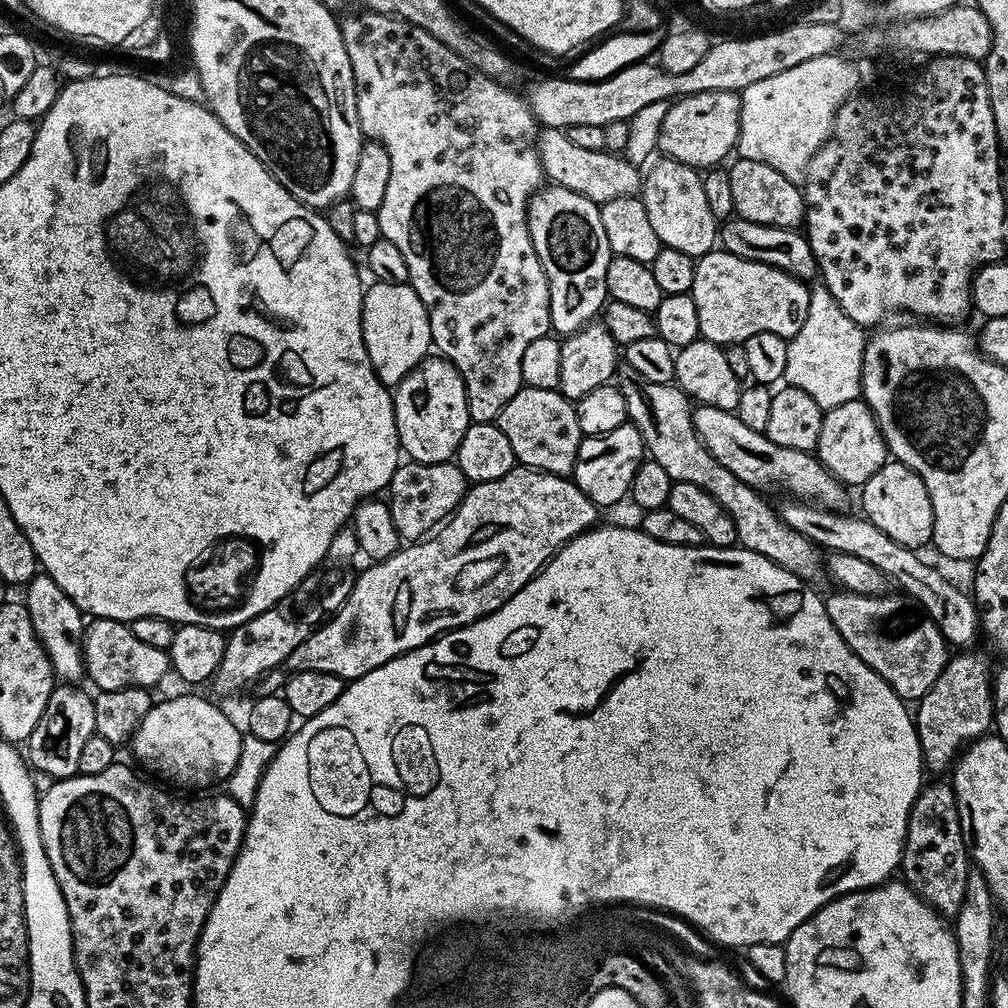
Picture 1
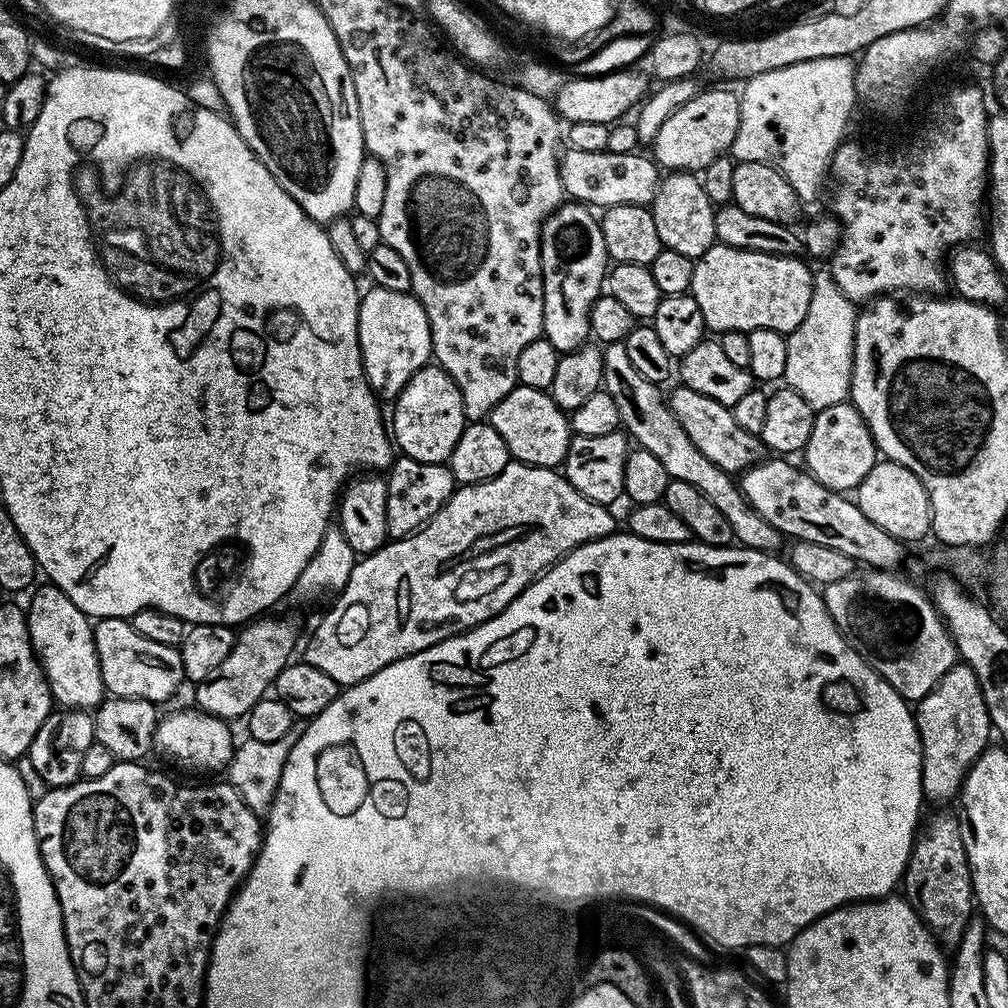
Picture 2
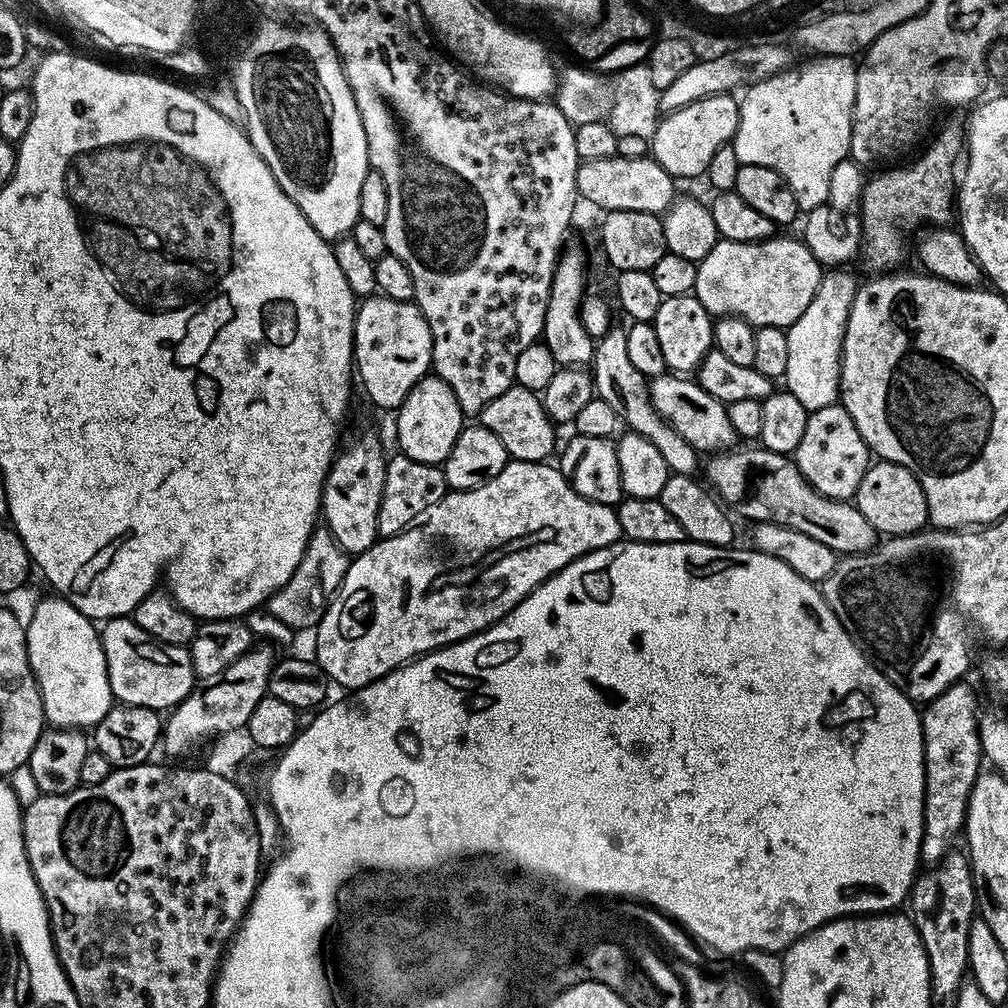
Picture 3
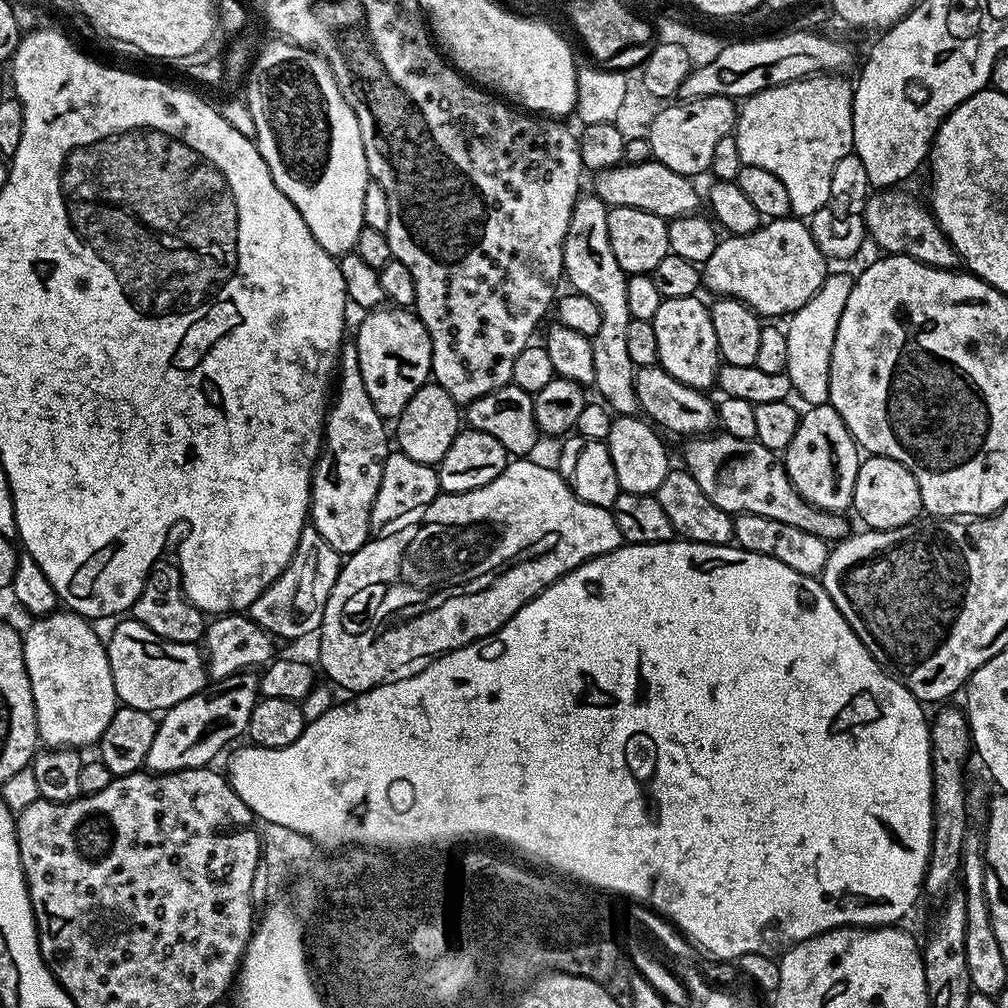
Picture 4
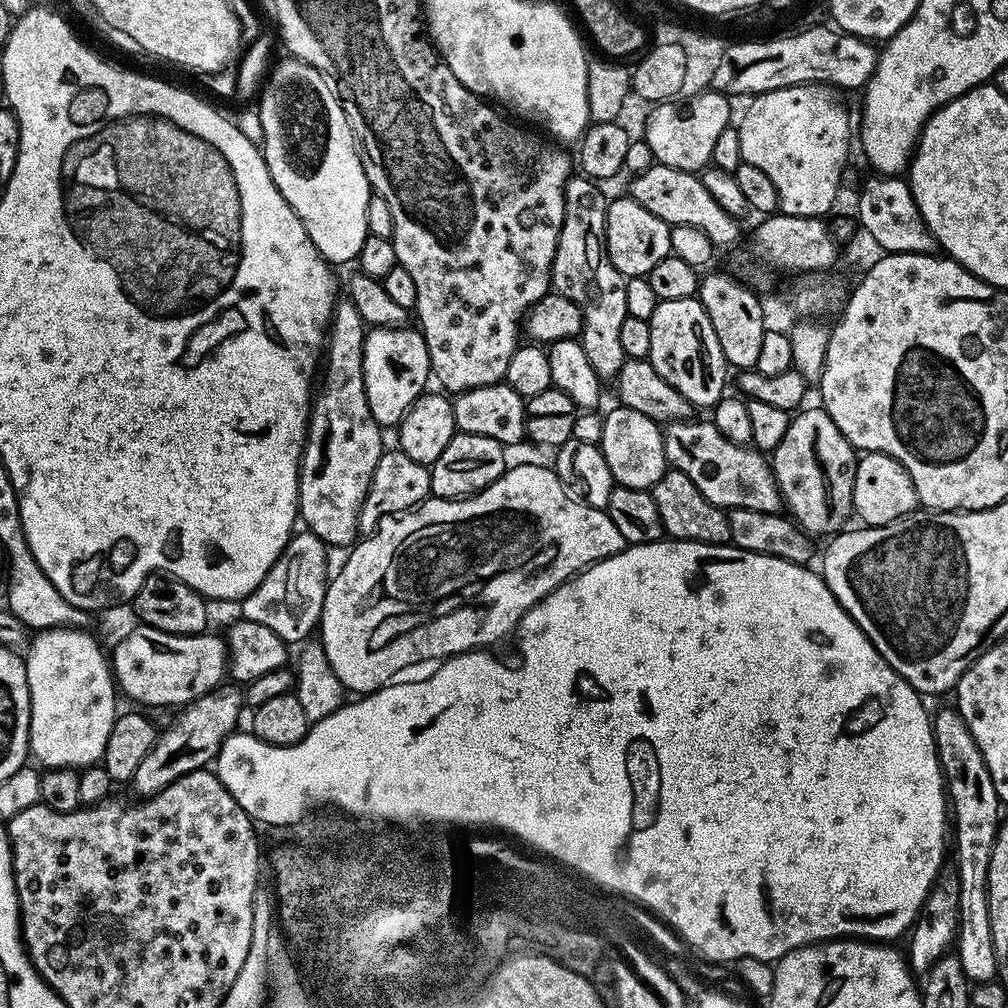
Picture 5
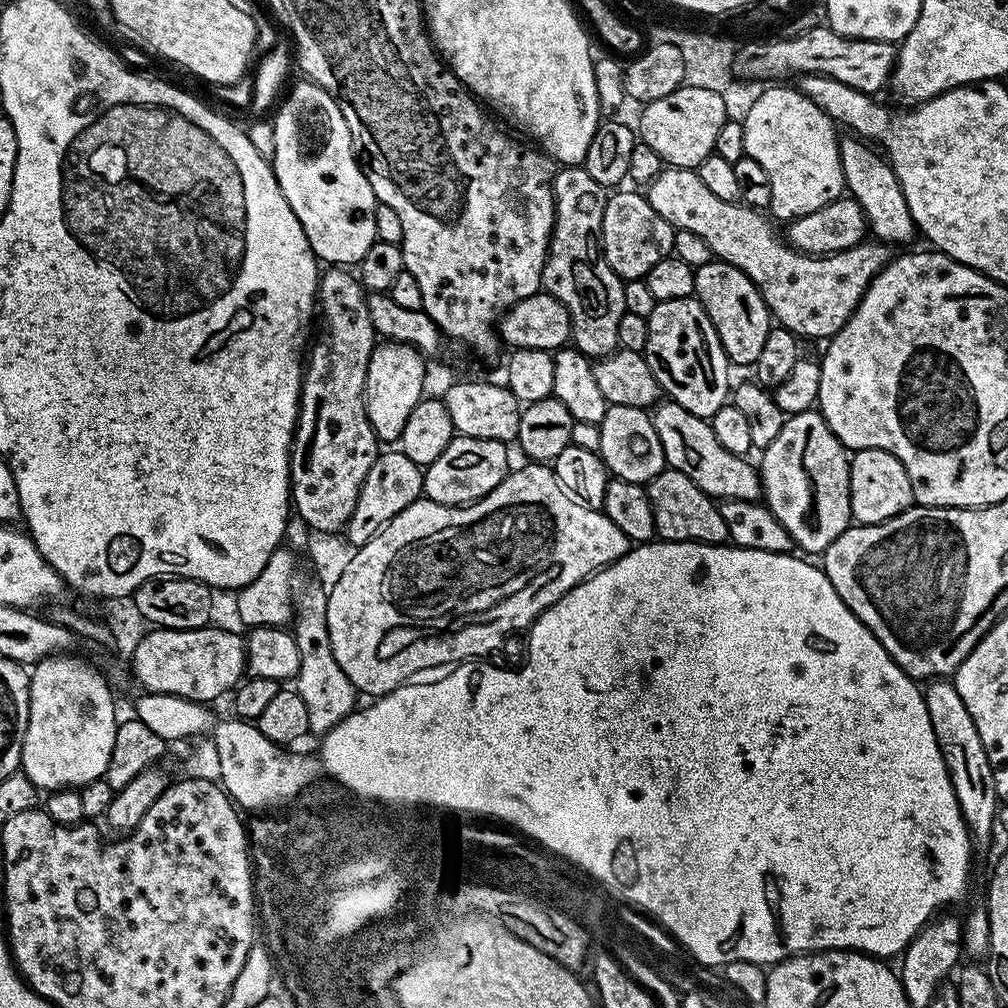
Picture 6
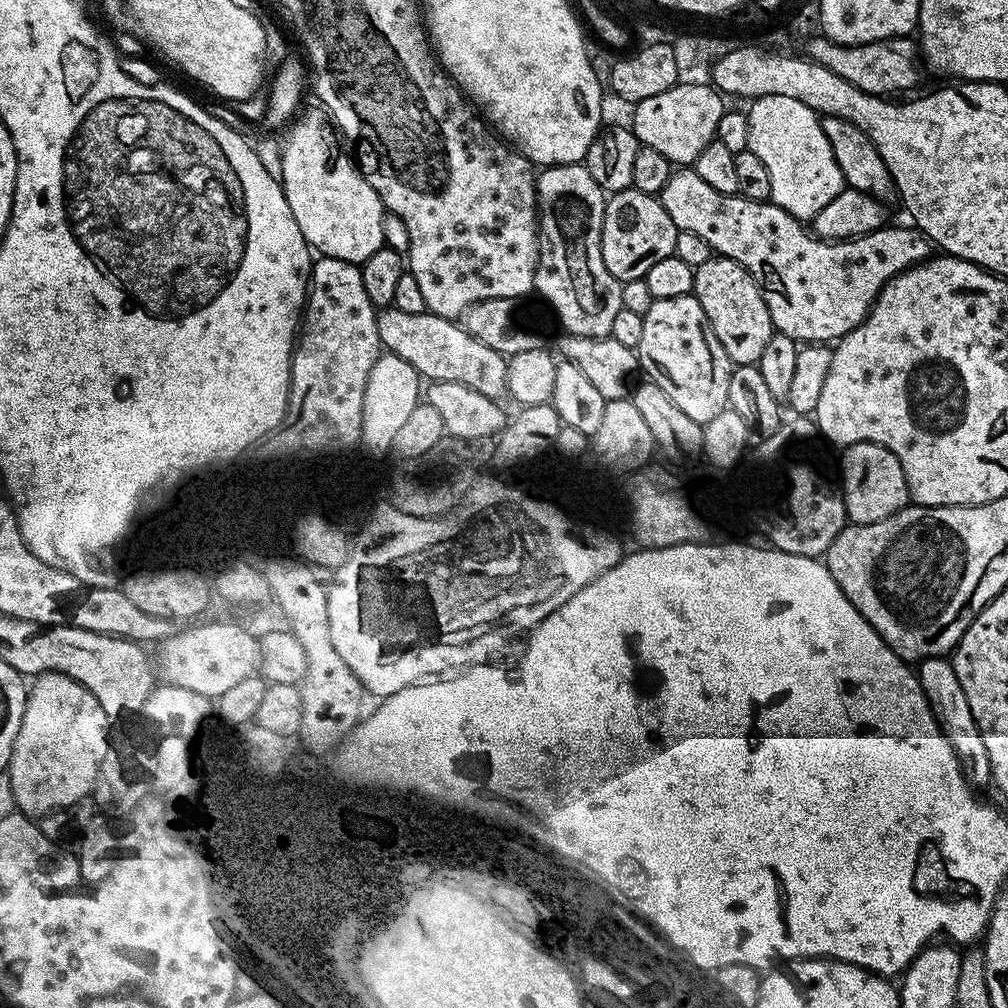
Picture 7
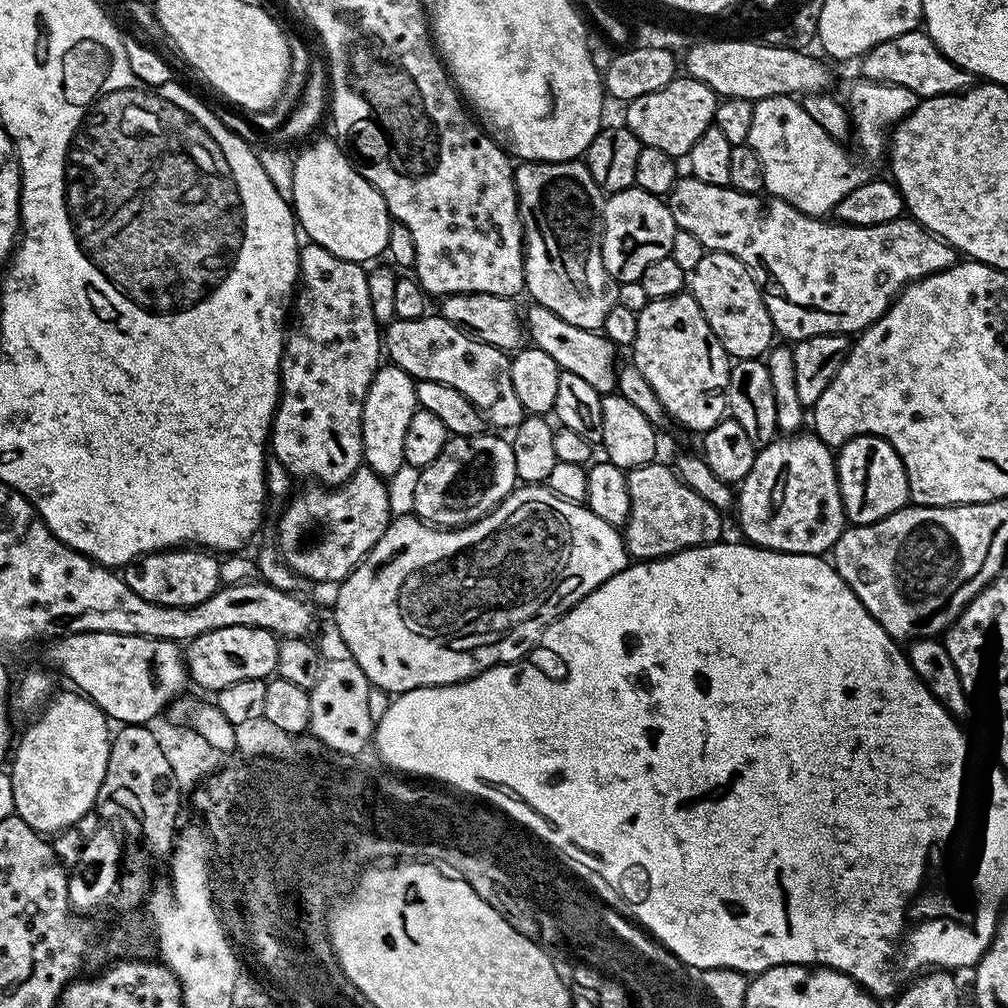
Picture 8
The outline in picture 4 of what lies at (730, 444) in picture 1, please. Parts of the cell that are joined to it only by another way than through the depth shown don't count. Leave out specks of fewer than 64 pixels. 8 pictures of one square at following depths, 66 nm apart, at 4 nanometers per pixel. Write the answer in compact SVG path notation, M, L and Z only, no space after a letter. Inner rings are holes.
M659 366L636 368L632 385L640 403L639 411L657 429L663 430L665 433L667 433L666 431L677 432L678 435L684 436L683 438L691 438L711 433L717 427L717 405L715 403L711 404L704 397L707 395L701 389L691 388L682 382L678 382Z

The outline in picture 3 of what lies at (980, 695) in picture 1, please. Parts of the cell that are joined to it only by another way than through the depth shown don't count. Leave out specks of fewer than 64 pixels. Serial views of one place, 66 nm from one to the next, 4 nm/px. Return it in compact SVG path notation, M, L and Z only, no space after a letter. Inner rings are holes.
M957 682L951 684L948 689L942 694L938 694L938 698L927 701L923 705L922 715L920 717L920 725L922 726L922 734L924 735L924 837L920 843L920 863L924 866L931 866L942 862L944 857L949 852L953 851L954 845L952 844L958 837L963 833L964 830L964 819L968 813L968 799L970 794L974 790L974 782L980 777L982 771L982 753L980 750L980 718L981 713L976 712L976 696L972 693L972 688L968 685L968 682Z

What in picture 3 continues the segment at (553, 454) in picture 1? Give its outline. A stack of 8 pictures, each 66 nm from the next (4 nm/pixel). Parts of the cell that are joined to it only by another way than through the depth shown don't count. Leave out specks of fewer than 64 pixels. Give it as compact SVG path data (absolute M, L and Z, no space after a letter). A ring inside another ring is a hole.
M518 383L506 390L506 394L498 394L494 402L486 402L486 406L480 411L478 424L479 427L490 430L490 434L494 434L494 438L498 438L498 442L506 446L508 455L513 460L547 461L556 444L557 429L546 414L543 399Z

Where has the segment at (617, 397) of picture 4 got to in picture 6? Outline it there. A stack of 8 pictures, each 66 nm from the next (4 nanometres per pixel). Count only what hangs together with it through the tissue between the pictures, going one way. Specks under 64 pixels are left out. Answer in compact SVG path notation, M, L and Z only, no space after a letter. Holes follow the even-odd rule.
M564 166L552 177L552 197L556 203L556 221L552 227L552 241L548 244L548 257L544 263L543 291L549 292L566 310L572 319L571 343L581 354L589 358L608 356L618 348L618 322L624 317L624 286L602 255L604 231L604 202L606 189L582 166Z

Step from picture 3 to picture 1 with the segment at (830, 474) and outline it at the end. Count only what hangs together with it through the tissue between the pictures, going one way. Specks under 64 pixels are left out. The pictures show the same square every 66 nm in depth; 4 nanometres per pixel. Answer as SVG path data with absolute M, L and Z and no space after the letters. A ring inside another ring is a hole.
M860 398L825 411L822 418L822 434L818 434L818 446L814 455L828 473L845 486L863 486L890 460L890 453L884 436L880 433L878 422Z

